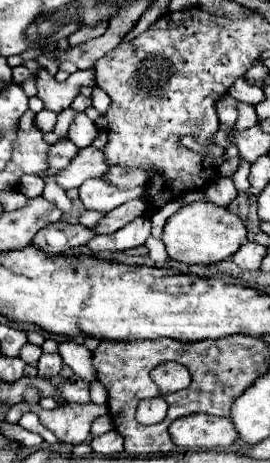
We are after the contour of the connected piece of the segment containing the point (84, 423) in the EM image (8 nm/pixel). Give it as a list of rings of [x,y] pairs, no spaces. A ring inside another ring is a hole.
[[[31,396],[27,398],[27,404],[31,406],[31,412],[37,412],[41,424],[49,428],[61,444],[83,444],[89,436],[89,428],[93,418],[101,416],[107,412],[107,406],[97,406],[97,404],[65,404],[53,410],[43,410],[37,404],[37,398]]]

